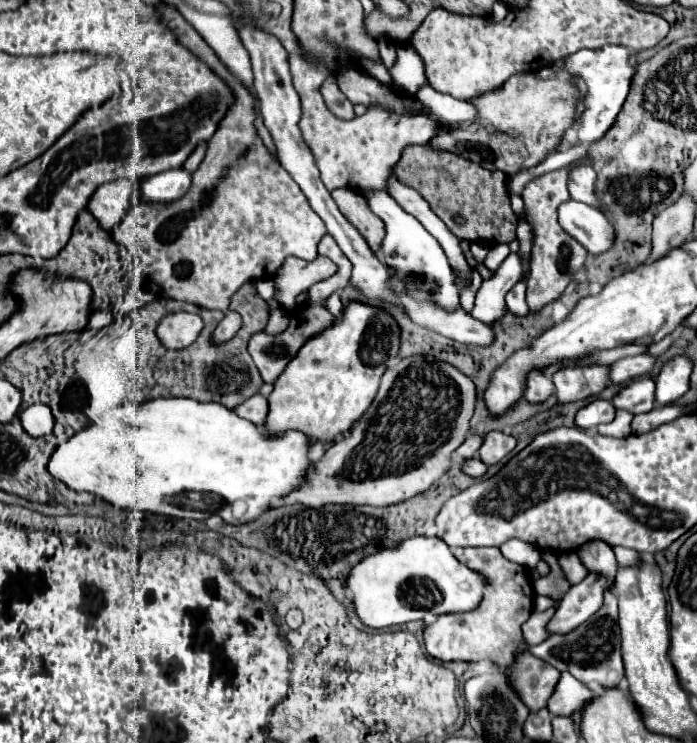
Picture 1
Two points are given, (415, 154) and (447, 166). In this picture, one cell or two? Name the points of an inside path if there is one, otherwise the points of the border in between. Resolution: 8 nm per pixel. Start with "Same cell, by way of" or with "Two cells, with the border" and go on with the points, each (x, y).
Same cell, by way of (431, 164)

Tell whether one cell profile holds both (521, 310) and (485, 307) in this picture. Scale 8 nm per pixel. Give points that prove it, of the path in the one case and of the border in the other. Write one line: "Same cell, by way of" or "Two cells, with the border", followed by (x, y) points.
Two cells, with the border (509, 310), (505, 300), (506, 295), (521, 280)

